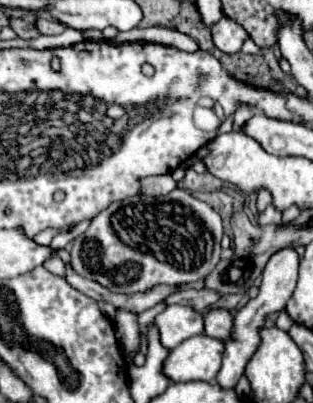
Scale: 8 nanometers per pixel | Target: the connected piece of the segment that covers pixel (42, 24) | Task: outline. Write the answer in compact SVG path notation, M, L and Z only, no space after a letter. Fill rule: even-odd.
M39 16L39 20L37 20L37 30L41 32L41 34L61 34L63 30L65 30L65 26L63 24L59 24L59 22L55 22L55 20L49 20L49 18L45 18L45 16Z

